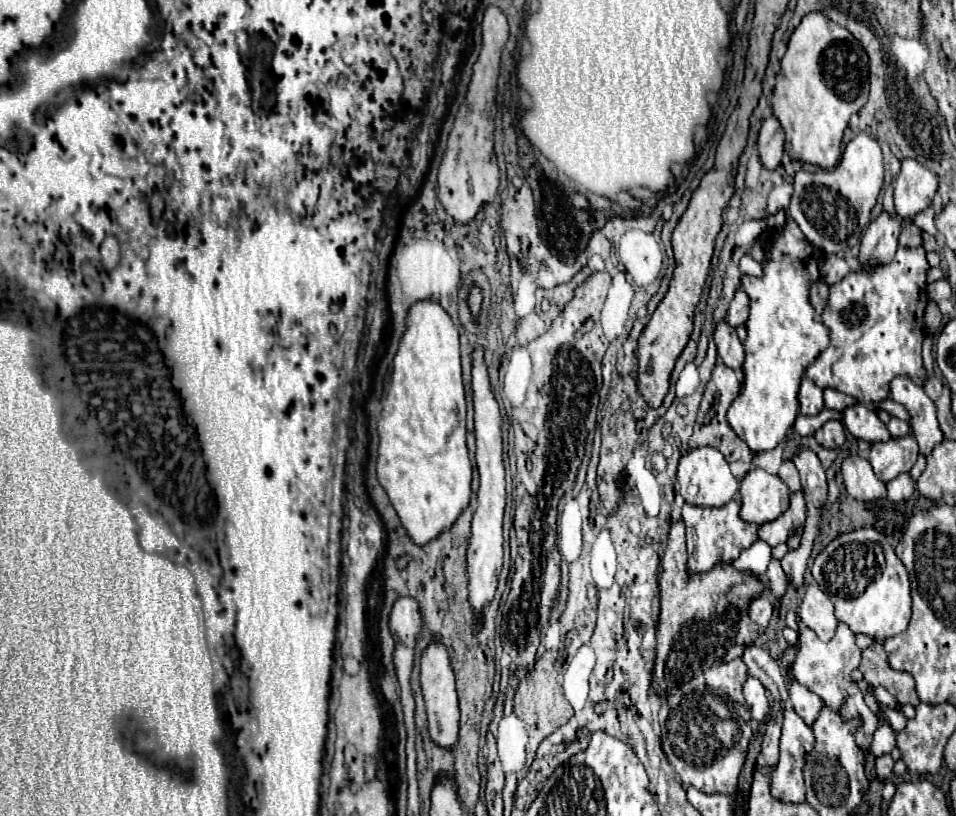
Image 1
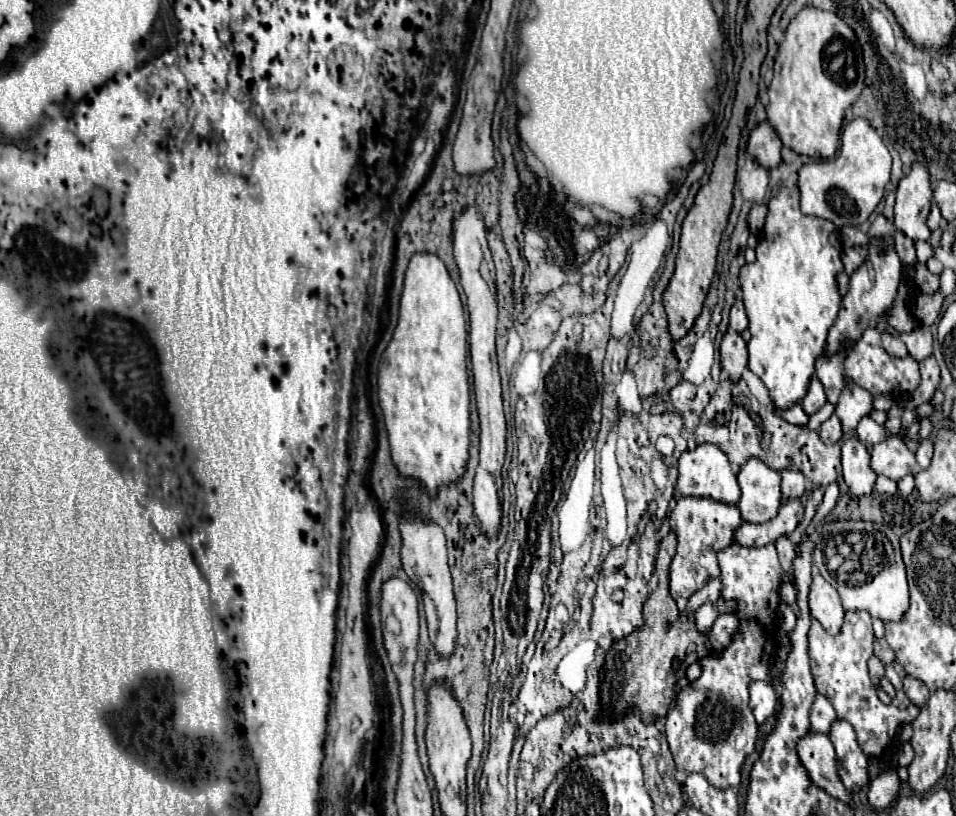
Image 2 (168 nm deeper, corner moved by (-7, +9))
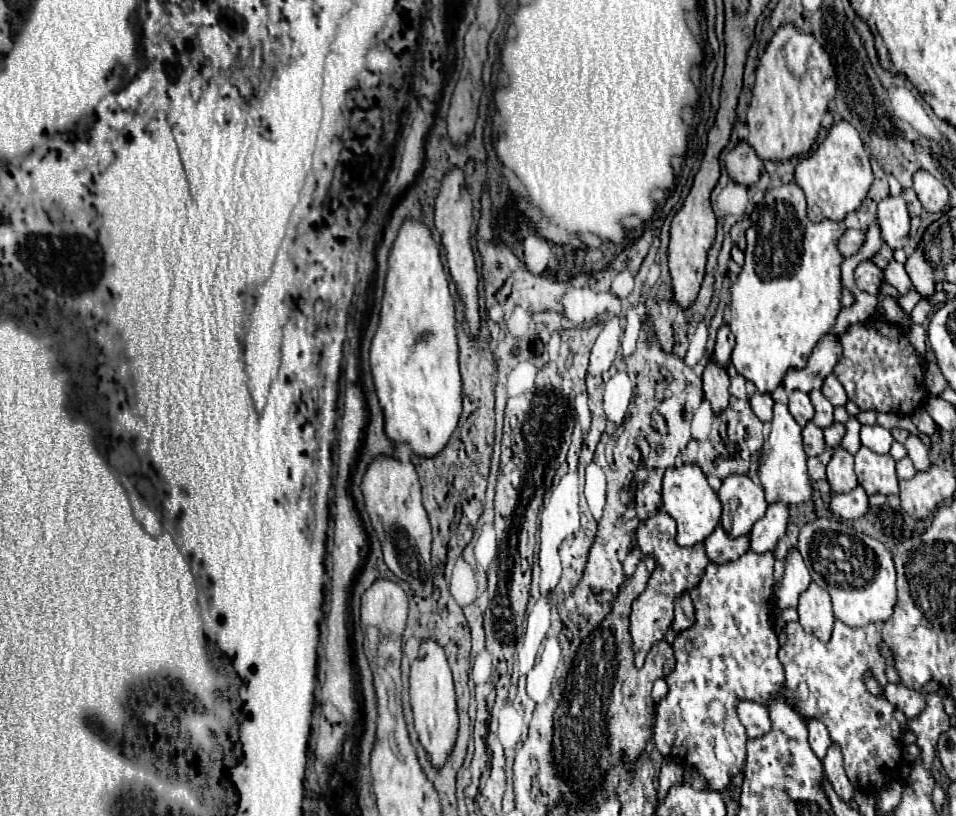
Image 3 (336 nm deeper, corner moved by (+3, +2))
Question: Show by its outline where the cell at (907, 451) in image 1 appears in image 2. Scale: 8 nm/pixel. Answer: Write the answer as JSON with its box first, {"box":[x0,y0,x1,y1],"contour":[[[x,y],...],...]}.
{"box":[871,435,915,481],"contour":[[[891,435],[885,441],[873,445],[871,451],[871,467],[879,475],[887,475],[895,481],[909,475],[915,469],[915,453],[909,449],[909,445],[897,437]]]}

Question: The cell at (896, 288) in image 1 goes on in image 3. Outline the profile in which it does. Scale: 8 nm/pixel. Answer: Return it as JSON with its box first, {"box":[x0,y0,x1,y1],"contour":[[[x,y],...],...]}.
{"box":[811,390,833,428],"contour":[[[813,390],[811,394],[811,402],[815,406],[815,416],[813,416],[813,422],[819,426],[819,428],[827,428],[833,424],[833,404],[823,396],[821,390]]]}

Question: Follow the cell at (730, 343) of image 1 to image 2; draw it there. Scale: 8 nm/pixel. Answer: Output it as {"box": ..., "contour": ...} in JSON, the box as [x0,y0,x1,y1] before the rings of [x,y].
{"box":[721,331,747,381],"contour":[[[727,331],[721,341],[721,367],[729,373],[731,381],[739,381],[743,369],[747,367],[747,343],[743,341],[741,333]]]}

